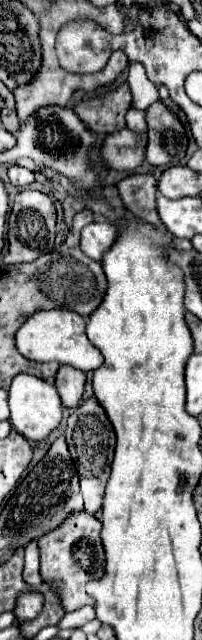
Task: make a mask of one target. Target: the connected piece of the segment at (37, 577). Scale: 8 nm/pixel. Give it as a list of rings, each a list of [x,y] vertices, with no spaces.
[[[35,540],[25,546],[23,580],[25,580],[29,586],[39,586],[39,582],[43,582],[43,578],[41,578],[41,574],[39,574],[39,546],[37,546]]]

